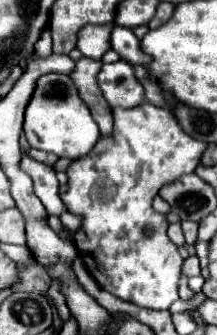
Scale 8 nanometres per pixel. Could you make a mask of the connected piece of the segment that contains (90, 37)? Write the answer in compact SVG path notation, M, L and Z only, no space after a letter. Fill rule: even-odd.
M88 24L78 32L78 42L76 48L92 58L92 60L100 60L108 50L110 50L110 32L112 32L112 24Z

